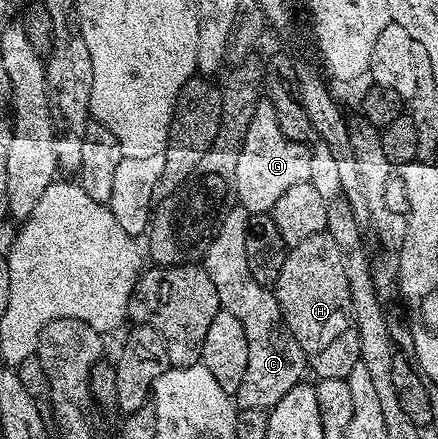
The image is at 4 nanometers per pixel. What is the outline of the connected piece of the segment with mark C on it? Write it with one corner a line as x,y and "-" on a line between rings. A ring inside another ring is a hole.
241,206
228,210
228,214
222,219
222,225
218,227
208,246
204,267
208,278
212,278
212,286
216,286
216,294
222,303
221,311
236,314
236,318
240,318
240,326
244,326
244,335
248,337
248,370
244,370
244,382
240,382
240,390
236,393
237,407
269,410
276,406
276,402
280,402
280,398
284,398
284,394
288,394
288,390
292,390
292,386
303,383
305,376
302,375
307,375
308,365
304,350
300,350
300,342
296,342
296,338
284,322
284,314
273,291
267,285
256,282
256,278
252,278
252,270
248,270
246,235
250,217
251,213

